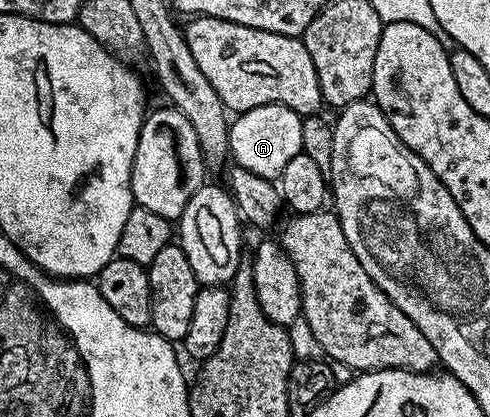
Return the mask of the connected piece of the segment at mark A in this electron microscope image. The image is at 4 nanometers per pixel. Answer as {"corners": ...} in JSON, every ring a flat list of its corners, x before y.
{"corners":[[280,103,261,105,234,116,230,124,231,159,249,173,257,173,263,179,278,180,285,165,302,152,303,119,293,109]]}

